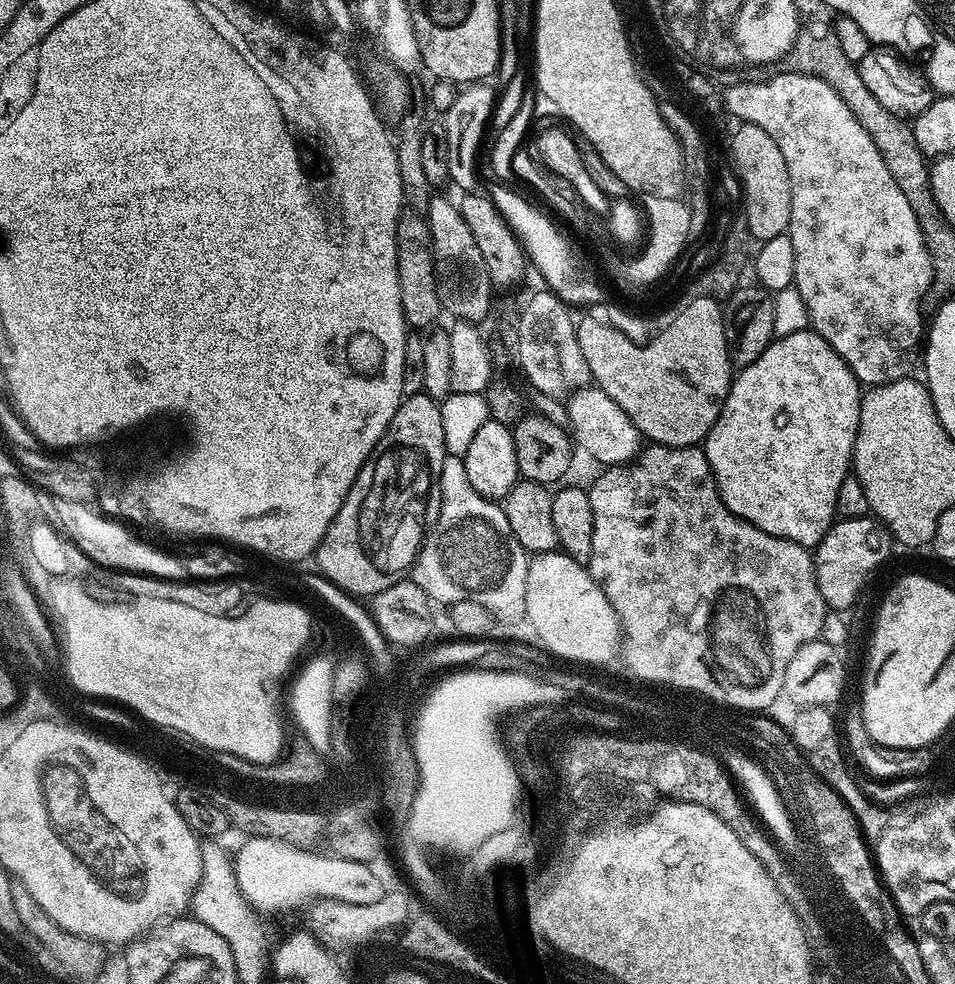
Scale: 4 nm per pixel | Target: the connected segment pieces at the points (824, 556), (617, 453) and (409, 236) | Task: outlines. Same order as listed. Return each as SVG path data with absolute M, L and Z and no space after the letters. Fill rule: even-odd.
M871 515L837 519L814 549L816 581L829 609L847 613L847 608L859 598L864 583L871 578L872 571L887 562L892 548L894 541L891 532Z
M589 386L573 393L567 399L566 405L572 422L571 433L574 435L575 443L583 450L594 454L605 466L631 464L637 459L642 448L640 431L636 429L634 422L630 422L622 406L618 406L618 402L610 398L610 394L595 386Z
M411 210L401 212L396 231L396 261L398 262L398 278L402 294L402 310L409 329L431 329L436 319L442 315L439 298L439 284L436 281L435 250L432 248L431 230L427 219Z

